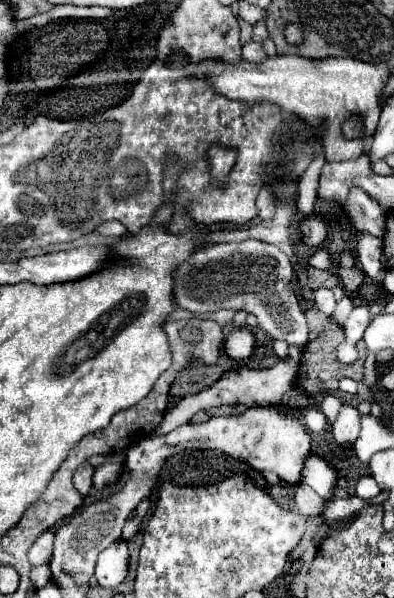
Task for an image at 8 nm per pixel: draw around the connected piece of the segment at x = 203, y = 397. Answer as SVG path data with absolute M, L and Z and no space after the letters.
M287 359L287 361L279 361L277 365L273 365L271 369L263 369L263 371L255 371L255 369L249 369L249 367L237 367L237 369L231 369L231 371L225 371L221 375L221 379L197 393L197 395L187 395L183 397L171 411L165 413L161 425L157 427L155 433L169 433L173 431L177 425L183 425L183 423L189 423L189 419L201 411L201 409L209 409L209 407L221 407L221 405L245 405L245 407L257 407L257 405L279 405L281 403L281 397L283 393L295 385L297 381L297 369L299 369L299 363L293 361L293 359Z

